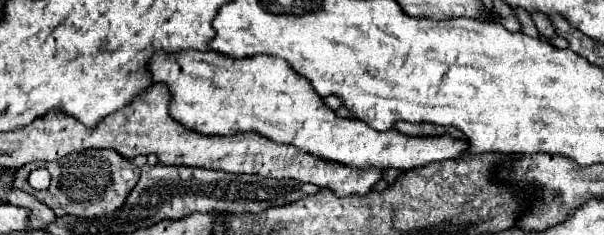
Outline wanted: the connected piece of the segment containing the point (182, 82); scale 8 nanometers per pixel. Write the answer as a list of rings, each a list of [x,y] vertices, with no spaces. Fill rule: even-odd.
[[[178,50],[178,52],[156,52],[150,58],[148,70],[150,70],[152,82],[162,82],[170,88],[170,96],[172,96],[170,114],[184,126],[190,126],[192,130],[198,130],[202,134],[230,136],[230,134],[254,130],[278,144],[292,144],[320,158],[342,162],[354,168],[376,166],[376,168],[410,170],[410,168],[418,168],[436,160],[450,160],[450,158],[460,158],[468,154],[466,140],[456,140],[452,136],[410,138],[410,136],[400,134],[398,130],[378,132],[366,126],[364,122],[336,116],[330,108],[324,106],[322,98],[318,98],[318,94],[310,90],[310,84],[304,78],[298,78],[298,74],[294,74],[290,66],[286,66],[286,62],[282,62],[280,58],[266,56],[266,58],[244,58],[242,62],[234,62],[212,50],[208,52]]]

